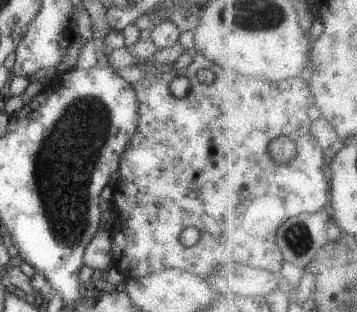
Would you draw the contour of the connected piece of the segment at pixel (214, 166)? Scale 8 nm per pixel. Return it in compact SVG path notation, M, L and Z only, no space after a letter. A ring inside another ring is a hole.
M199 52L193 53L191 64L179 71L172 69L171 72L159 74L156 68L145 68L144 70L146 77L140 82L133 84L139 107L137 132L131 137L129 144L122 152L118 168L120 177L116 185L107 192L114 212L114 222L109 231L112 236L113 266L127 279L144 277L161 269L179 269L180 271L187 271L206 278L219 265L227 263L233 263L234 265L245 263L249 266L259 266L259 268L271 270L271 272L281 272L283 264L285 264L285 256L283 256L283 250L279 246L279 228L293 217L298 217L305 213L318 213L327 208L329 202L332 202L332 183L329 182L330 175L327 174L328 157L325 156L324 146L312 131L314 122L311 121L311 116L309 116L309 110L316 106L316 94L313 92L311 82L301 76L282 81L272 81L246 75L236 68L221 68ZM179 75L186 76L191 82L191 90L183 98L175 96L169 88L171 81ZM279 136L289 136L297 142L298 156L288 164L280 164L277 159L271 156L271 142L273 142L273 138L279 138ZM189 226L198 228L200 237L194 246L184 247L179 241L179 234L184 228Z

